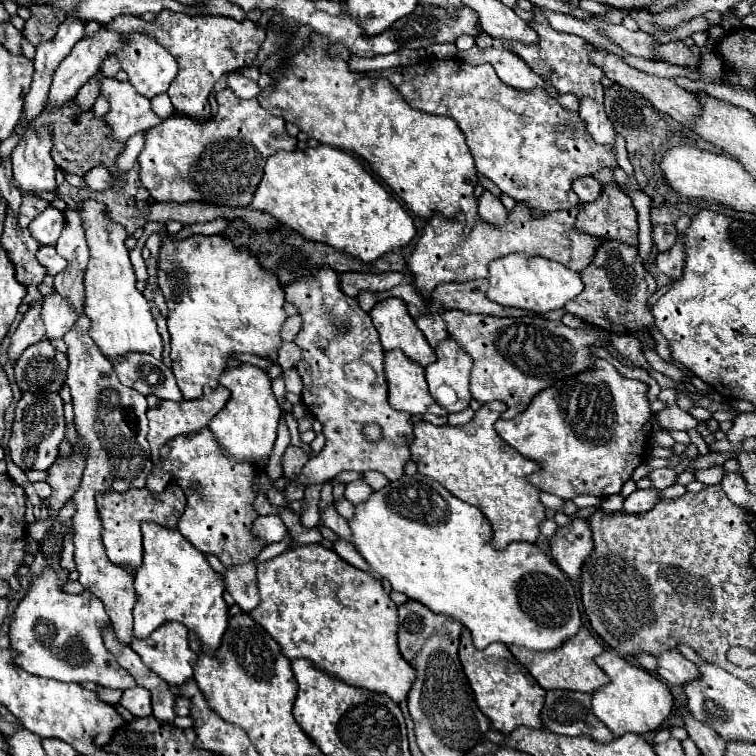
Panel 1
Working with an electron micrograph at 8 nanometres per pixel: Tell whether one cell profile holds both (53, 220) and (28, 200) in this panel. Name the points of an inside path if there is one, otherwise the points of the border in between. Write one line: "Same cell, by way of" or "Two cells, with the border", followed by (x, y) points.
Two cells, with the border (28, 230), (31, 221), (33, 221), (35, 217), (38, 217), (43, 211), (46, 211), (46, 208), (49, 207), (50, 204)

